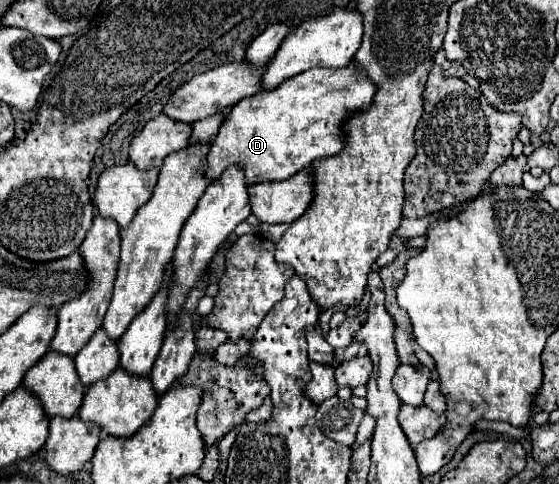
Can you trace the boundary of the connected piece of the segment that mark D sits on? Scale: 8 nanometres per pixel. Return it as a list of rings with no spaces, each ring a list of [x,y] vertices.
[[[350,63],[342,69],[308,69],[280,83],[274,91],[256,93],[236,103],[210,143],[204,177],[218,181],[230,165],[244,169],[246,185],[280,181],[306,169],[312,161],[342,149],[338,125],[350,109],[364,109],[374,97],[374,83]]]

